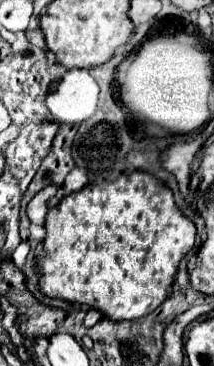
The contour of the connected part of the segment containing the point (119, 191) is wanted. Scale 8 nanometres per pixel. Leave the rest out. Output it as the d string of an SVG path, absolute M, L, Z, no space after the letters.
M133 171L113 181L93 183L63 197L57 209L47 213L45 229L43 255L37 259L39 291L51 299L97 309L111 321L139 319L155 311L167 299L179 261L195 243L195 225L175 207L171 189L145 171Z

